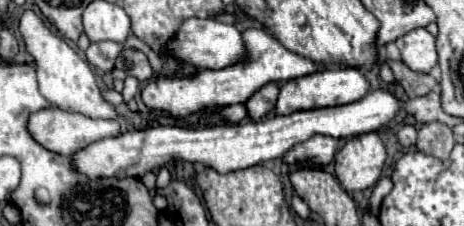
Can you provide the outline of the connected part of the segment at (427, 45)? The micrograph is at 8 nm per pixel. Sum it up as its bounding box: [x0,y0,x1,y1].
[395,28,437,74]

